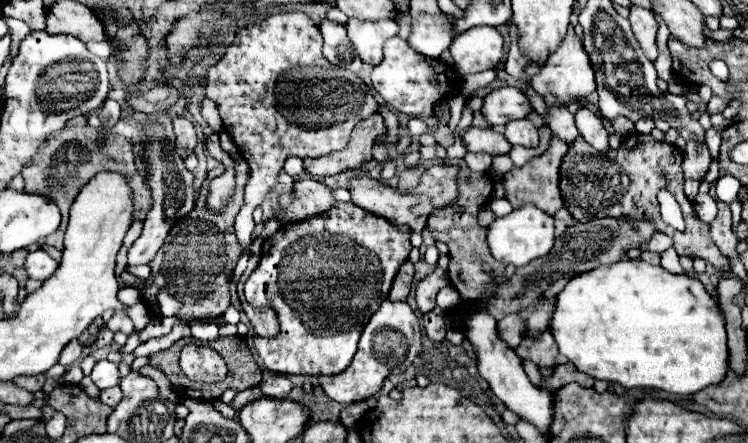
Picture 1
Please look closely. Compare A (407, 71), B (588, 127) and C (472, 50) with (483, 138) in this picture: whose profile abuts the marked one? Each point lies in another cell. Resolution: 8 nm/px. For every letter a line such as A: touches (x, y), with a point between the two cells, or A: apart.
A: apart
B: apart
C: apart

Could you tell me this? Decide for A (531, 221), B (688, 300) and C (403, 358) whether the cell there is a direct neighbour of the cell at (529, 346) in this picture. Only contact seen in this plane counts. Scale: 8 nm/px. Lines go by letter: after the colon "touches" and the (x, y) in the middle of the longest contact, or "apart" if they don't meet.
A: apart
B: touches (557, 344)
C: apart

